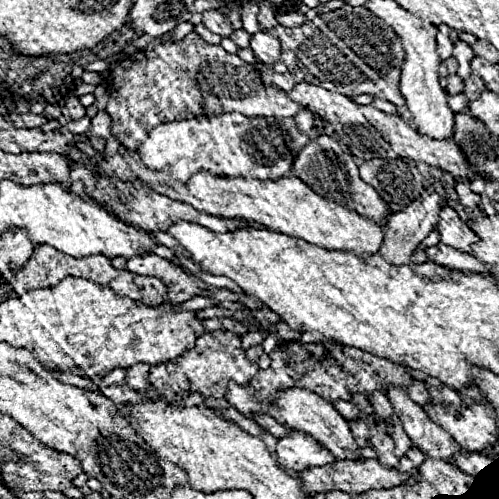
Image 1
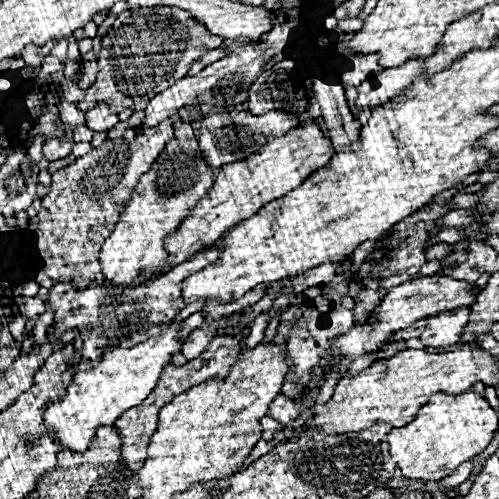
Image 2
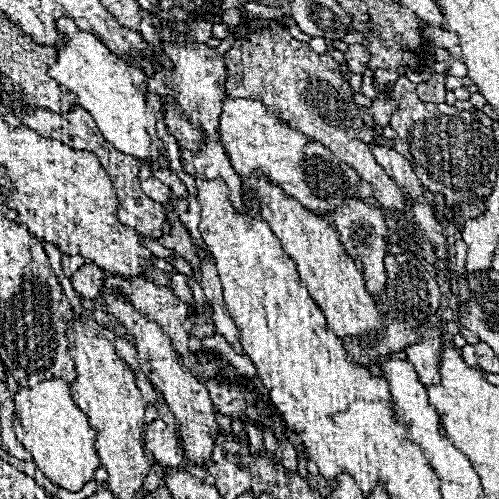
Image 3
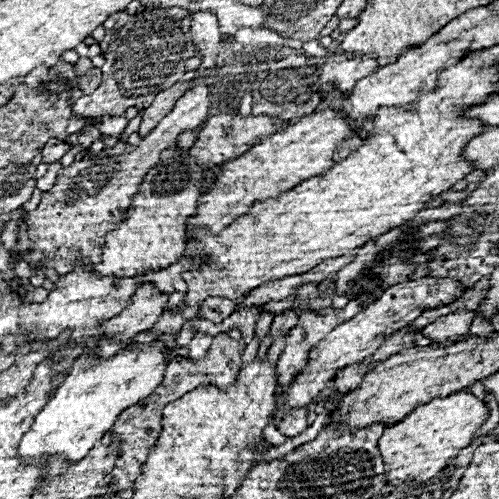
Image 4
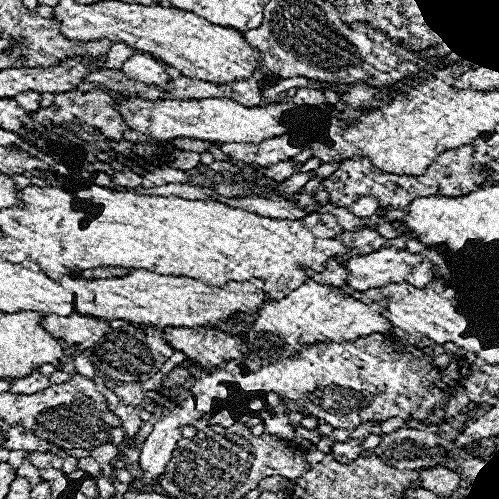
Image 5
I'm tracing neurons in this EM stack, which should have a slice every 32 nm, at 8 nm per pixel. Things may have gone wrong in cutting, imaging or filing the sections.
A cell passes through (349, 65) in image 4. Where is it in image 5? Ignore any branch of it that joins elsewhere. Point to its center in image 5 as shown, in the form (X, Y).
(80, 332)

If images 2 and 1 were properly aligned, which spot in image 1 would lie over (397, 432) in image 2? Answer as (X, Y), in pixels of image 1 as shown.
(187, 487)

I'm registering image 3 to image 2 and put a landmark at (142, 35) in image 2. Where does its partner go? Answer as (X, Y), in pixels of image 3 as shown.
(468, 150)

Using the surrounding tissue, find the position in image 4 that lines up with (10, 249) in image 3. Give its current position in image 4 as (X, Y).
(262, 498)

